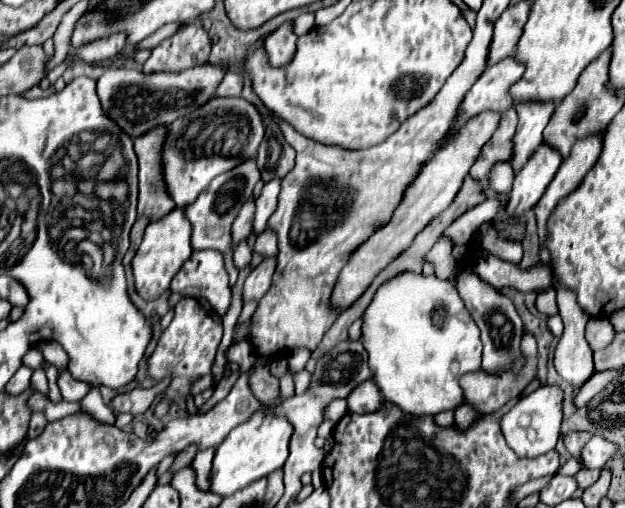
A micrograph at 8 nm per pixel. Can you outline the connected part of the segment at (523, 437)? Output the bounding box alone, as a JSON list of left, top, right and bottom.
[502,385,564,457]

